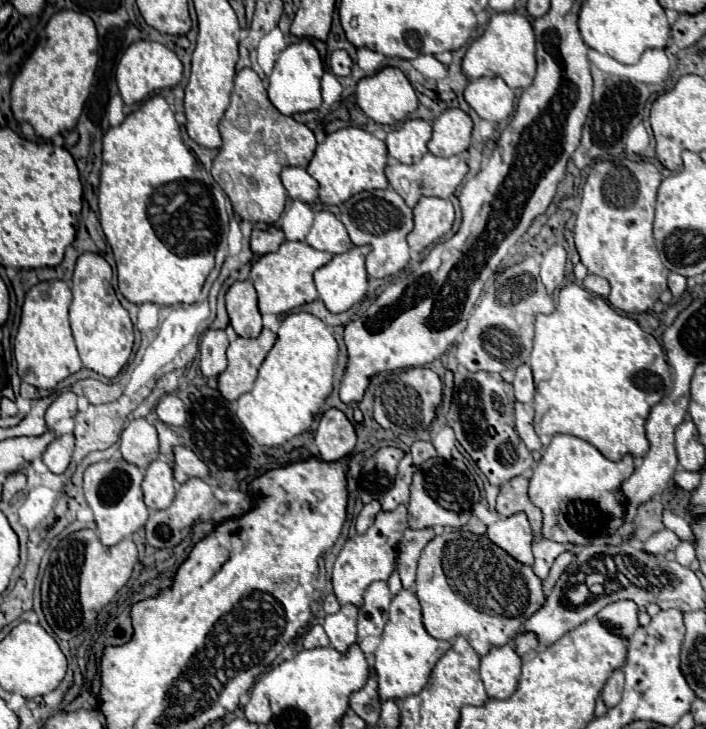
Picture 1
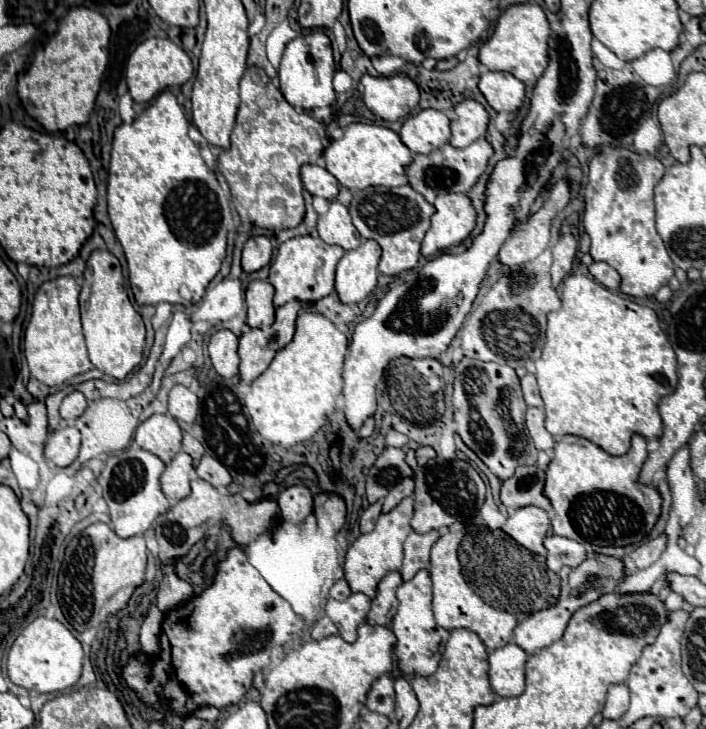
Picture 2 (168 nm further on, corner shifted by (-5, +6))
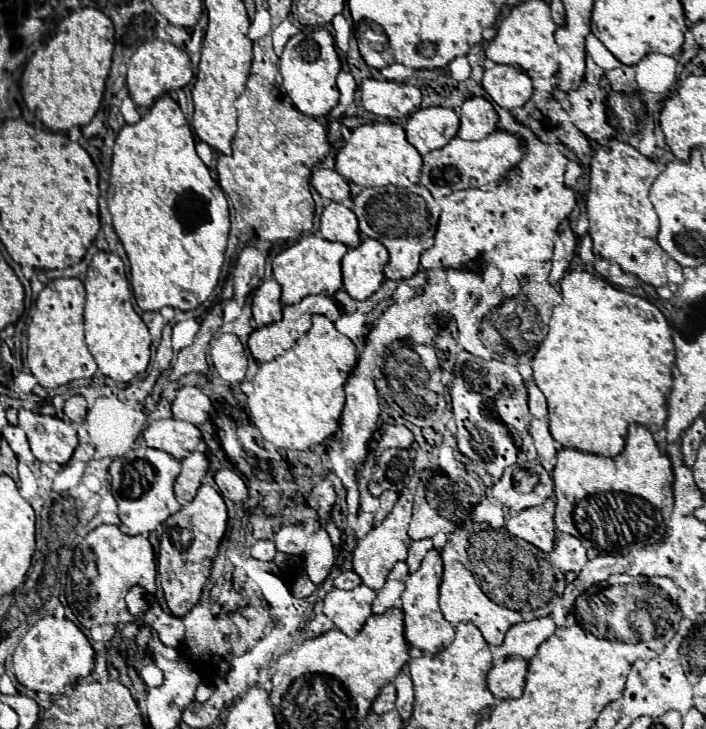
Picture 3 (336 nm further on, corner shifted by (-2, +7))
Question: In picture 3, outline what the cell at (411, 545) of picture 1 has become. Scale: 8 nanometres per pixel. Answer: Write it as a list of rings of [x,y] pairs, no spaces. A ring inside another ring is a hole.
[[[416,539],[410,543],[408,549],[408,559],[406,559],[406,567],[408,573],[414,573],[422,561],[422,557],[432,549],[432,539]]]

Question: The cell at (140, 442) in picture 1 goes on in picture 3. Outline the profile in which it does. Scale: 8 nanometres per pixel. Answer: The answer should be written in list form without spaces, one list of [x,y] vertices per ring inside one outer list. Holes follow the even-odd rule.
[[[164,417],[164,419],[152,419],[146,423],[142,441],[152,447],[166,451],[174,459],[182,459],[188,451],[192,451],[198,443],[198,429],[188,423],[180,421],[176,417]]]

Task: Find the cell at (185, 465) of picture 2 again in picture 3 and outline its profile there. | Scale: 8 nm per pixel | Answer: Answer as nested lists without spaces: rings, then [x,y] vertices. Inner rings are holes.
[[[190,451],[182,461],[180,461],[180,473],[174,479],[174,485],[182,485],[186,499],[194,495],[194,489],[198,485],[198,479],[202,475],[202,467],[206,471],[206,457],[202,451]]]

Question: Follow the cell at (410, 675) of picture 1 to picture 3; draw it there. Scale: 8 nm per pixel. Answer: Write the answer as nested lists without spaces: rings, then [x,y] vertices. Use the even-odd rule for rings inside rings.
[[[436,551],[426,553],[420,567],[408,575],[406,589],[400,599],[400,611],[404,615],[404,639],[410,647],[420,649],[426,655],[438,655],[454,639],[454,627],[438,611],[438,579],[442,571],[440,555]]]

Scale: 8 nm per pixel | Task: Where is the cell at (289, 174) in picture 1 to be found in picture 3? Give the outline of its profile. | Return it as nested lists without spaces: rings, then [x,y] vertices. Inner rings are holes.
[[[316,167],[310,175],[310,185],[326,201],[344,201],[348,197],[348,187],[334,169]]]

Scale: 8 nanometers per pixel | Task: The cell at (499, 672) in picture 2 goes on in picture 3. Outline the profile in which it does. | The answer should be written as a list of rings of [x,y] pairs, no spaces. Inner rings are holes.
[[[504,657],[498,663],[492,663],[486,673],[486,689],[496,699],[518,697],[522,693],[526,675],[526,661],[522,657]]]

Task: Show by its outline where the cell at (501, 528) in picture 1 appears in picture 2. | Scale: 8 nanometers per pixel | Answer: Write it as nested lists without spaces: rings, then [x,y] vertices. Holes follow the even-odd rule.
[[[525,506],[507,518],[507,522],[503,524],[503,530],[527,550],[545,556],[547,550],[543,546],[543,538],[547,536],[549,526],[551,526],[551,520],[545,510],[537,506]]]

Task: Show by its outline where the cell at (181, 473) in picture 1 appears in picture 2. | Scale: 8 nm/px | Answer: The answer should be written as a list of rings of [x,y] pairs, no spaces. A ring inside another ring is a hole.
[[[203,456],[203,460],[197,464],[197,474],[207,480],[209,484],[213,484],[215,488],[225,488],[231,484],[231,474],[229,470],[215,458],[211,456]]]

